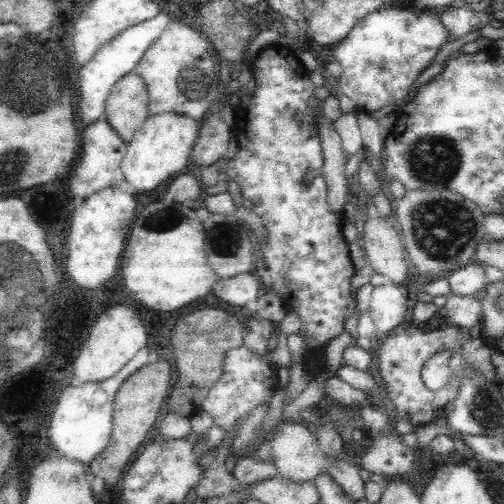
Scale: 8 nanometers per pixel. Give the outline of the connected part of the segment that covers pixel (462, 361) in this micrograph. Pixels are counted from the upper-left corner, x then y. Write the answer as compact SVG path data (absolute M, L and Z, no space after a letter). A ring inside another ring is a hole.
M456 325L428 332L423 332L416 327L409 327L407 330L396 334L396 336L387 336L382 339L378 350L378 370L381 377L384 379L386 393L395 404L397 412L396 420L398 417L406 417L406 419L410 419L412 423L420 425L427 422L434 422L437 418L446 417L448 413L452 412L453 402L457 397L459 382L461 381L461 372L463 371L463 369L460 368L466 368L468 365L472 365L472 367L474 367L478 373L482 373L484 378L488 379L488 381L496 380L496 368L492 365L492 360L490 359L494 350L489 348L486 345L486 341L484 341L484 339L480 339L480 337L477 339L470 339L468 332L469 329L466 327ZM442 350L450 350L454 355L451 360L451 364L453 365L450 369L451 379L446 383L446 386L434 391L428 389L428 387L424 385L421 370L426 360L430 359L434 354L437 354Z

